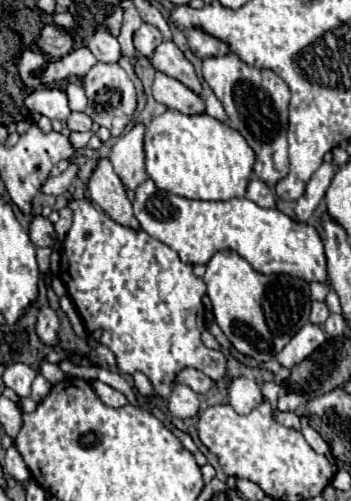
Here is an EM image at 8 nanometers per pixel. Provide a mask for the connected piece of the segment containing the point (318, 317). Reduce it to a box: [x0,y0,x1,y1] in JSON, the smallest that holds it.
[309,302,329,324]

